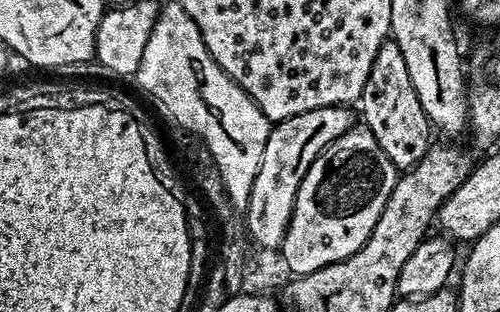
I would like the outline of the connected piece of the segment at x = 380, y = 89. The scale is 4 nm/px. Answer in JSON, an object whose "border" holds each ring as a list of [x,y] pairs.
{"border":[[[387,40],[380,44],[380,52],[376,52],[376,60],[372,60],[372,72],[368,72],[368,80],[362,89],[360,99],[360,118],[365,129],[376,136],[376,144],[384,148],[384,156],[392,160],[399,171],[410,170],[432,145],[432,127],[430,117],[420,108],[420,96],[416,96],[416,88],[412,88],[412,79],[408,77],[408,67],[400,52],[400,44]]]}

